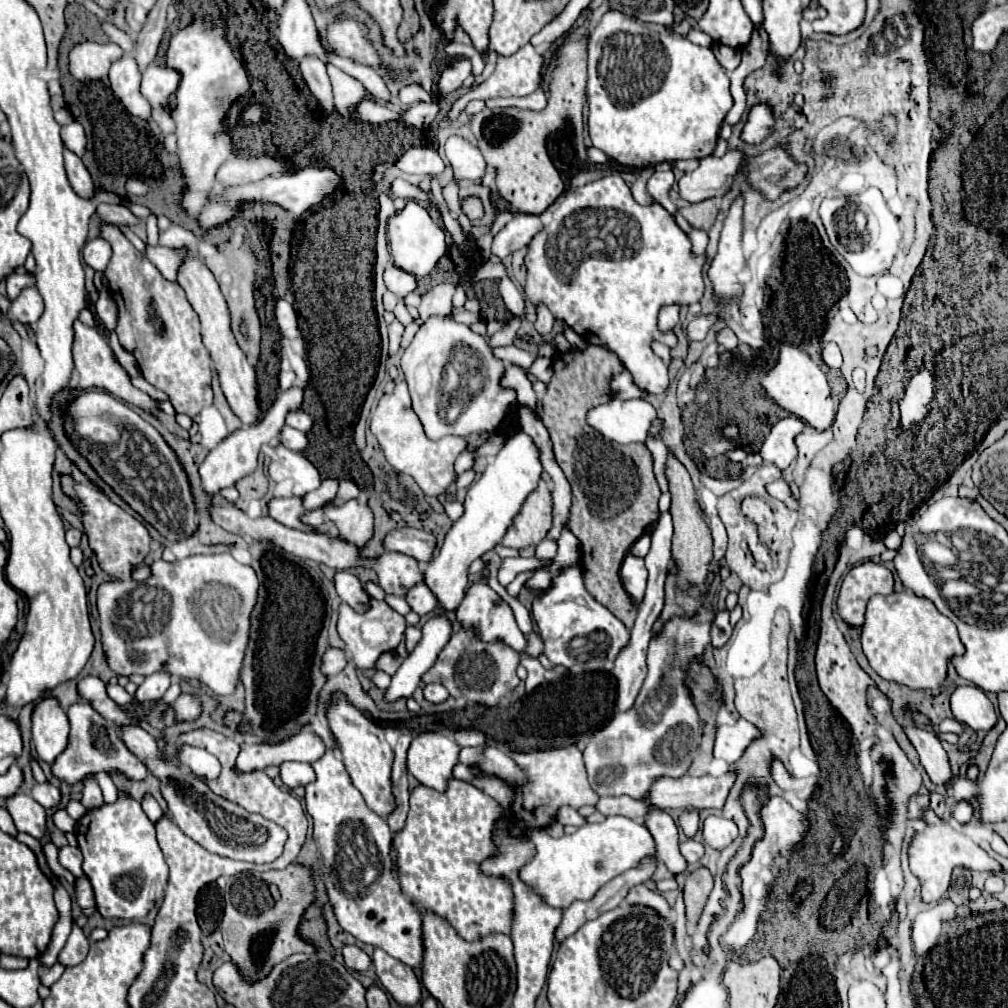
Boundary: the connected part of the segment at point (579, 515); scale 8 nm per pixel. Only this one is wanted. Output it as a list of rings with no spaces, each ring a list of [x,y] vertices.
[[[598,345],[586,351],[556,353],[554,377],[542,395],[542,421],[554,443],[556,461],[572,485],[570,531],[582,545],[586,589],[608,607],[628,629],[636,619],[636,605],[620,581],[620,565],[632,543],[658,519],[660,489],[652,473],[652,457],[644,443],[620,445],[608,441],[588,425],[588,409],[612,399],[608,377],[620,371],[620,359]]]

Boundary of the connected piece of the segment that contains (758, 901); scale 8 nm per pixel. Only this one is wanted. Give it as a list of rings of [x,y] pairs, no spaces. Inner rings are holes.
[[[778,795],[768,797],[768,801],[764,803],[760,810],[760,816],[764,821],[766,833],[763,839],[755,844],[751,862],[748,862],[740,870],[743,912],[745,912],[749,906],[766,906],[768,883],[772,883],[774,877],[776,877],[778,872],[786,865],[786,855],[790,855],[790,853],[806,839],[806,835],[808,835],[808,831],[810,831],[810,821],[808,821],[808,817],[806,817],[802,811],[794,809],[784,797],[778,797]]]

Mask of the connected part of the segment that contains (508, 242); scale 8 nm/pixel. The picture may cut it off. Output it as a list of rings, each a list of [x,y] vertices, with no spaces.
[[[516,213],[514,219],[494,237],[492,243],[492,253],[500,259],[508,257],[514,249],[526,247],[530,243],[530,239],[540,233],[540,229],[544,229],[544,223],[540,221],[538,215],[530,215],[530,213]]]

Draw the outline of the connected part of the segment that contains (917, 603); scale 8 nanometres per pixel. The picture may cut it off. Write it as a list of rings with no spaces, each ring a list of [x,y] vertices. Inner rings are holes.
[[[910,589],[892,595],[874,595],[868,601],[862,627],[862,649],[870,667],[888,681],[910,689],[938,689],[946,681],[952,657],[964,655],[956,625],[932,601],[916,597]]]

